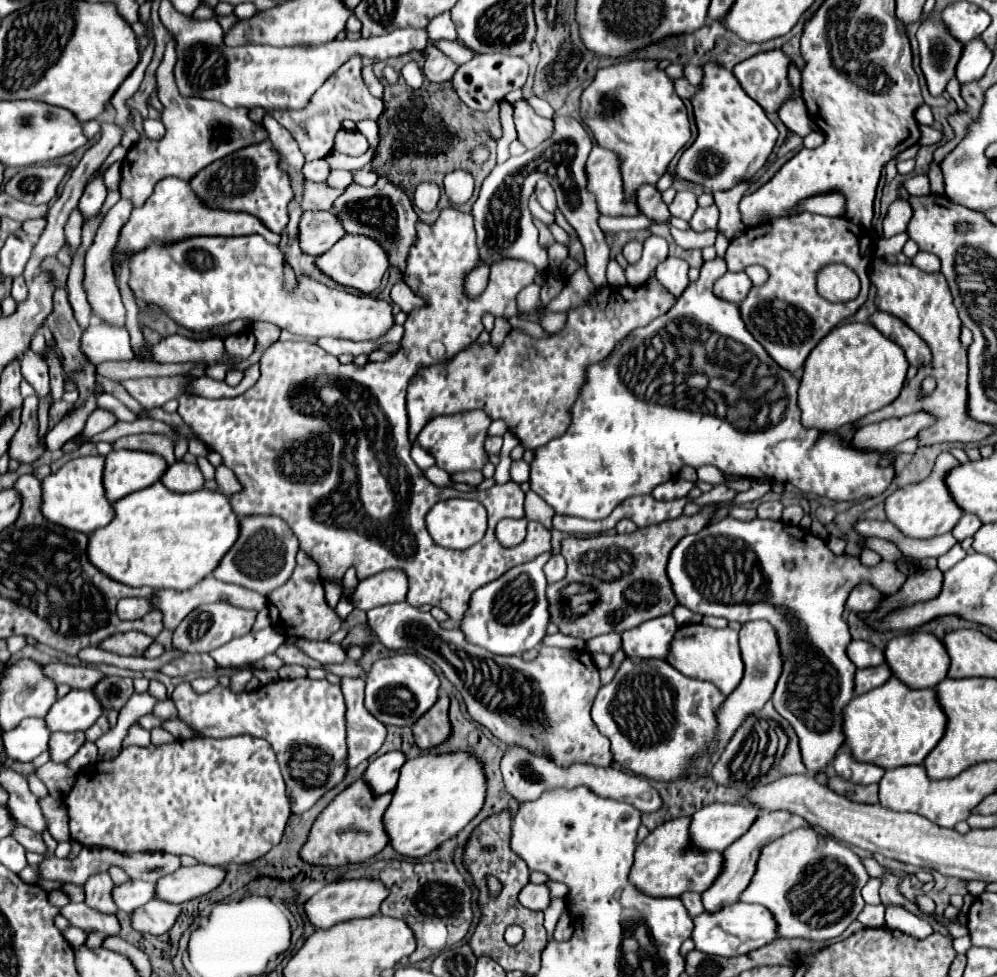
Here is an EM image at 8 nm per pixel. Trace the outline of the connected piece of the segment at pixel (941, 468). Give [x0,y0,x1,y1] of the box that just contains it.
[886,453,964,539]

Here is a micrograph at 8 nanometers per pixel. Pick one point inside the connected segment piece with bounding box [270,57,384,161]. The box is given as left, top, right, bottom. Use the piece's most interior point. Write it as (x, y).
(344, 96)

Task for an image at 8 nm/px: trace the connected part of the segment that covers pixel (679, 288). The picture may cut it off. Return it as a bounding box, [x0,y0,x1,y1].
[656,257,688,297]

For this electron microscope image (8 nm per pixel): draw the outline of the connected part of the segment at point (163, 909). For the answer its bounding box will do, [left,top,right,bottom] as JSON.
[132,899,182,935]

